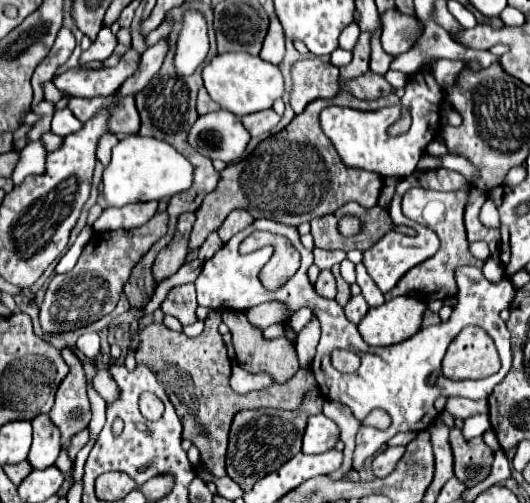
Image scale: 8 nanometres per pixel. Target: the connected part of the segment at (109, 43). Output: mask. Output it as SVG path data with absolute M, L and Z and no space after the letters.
M103 26L101 32L99 32L99 36L97 36L97 40L91 44L91 48L85 50L85 52L81 52L79 64L85 66L85 64L89 64L89 62L93 62L93 60L105 60L105 58L113 52L115 46L117 46L115 34L111 32L109 26Z

